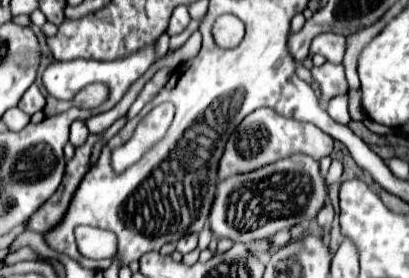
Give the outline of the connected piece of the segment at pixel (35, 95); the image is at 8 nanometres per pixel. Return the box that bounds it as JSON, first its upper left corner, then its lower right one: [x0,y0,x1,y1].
[19,85,45,115]

